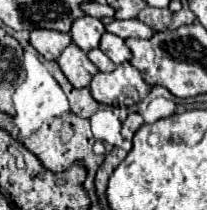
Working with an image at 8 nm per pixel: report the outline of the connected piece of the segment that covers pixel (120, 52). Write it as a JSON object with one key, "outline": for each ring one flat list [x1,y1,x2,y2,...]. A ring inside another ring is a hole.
{"outline":[[104,33,104,35,102,35,100,49,102,49,116,65,132,59,132,51,130,51,130,49,126,47,126,43,124,43,118,35,114,35,114,33]]}

